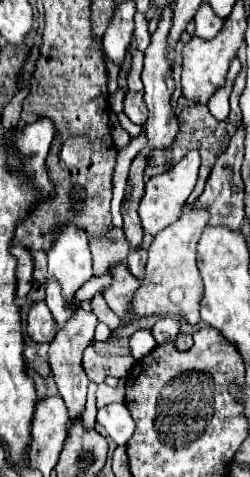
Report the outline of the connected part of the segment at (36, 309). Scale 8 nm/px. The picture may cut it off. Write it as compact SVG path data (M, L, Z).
M46 301L32 303L26 319L26 333L36 343L50 343L54 339L56 323L50 315L50 309L46 307Z

